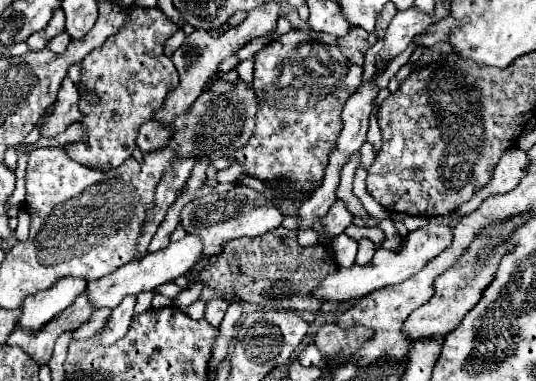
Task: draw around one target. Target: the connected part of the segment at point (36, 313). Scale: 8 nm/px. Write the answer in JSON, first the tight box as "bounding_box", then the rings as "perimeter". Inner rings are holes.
{"bounding_box":[19,277,87,329],"perimeter":[[[61,277],[49,289],[29,295],[21,305],[19,327],[41,329],[57,313],[67,309],[83,291],[87,281],[83,277]]]}

